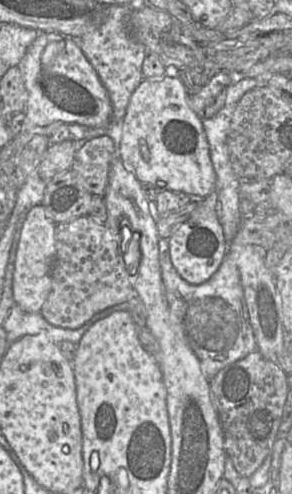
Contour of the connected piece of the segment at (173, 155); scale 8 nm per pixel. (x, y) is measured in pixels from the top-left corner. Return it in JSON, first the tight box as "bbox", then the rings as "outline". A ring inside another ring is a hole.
{"bbox":[119,77,216,198],"outline":[[[178,77],[144,78],[135,89],[123,119],[119,158],[140,182],[151,184],[157,191],[170,190],[205,198],[215,188],[216,174],[202,119],[190,107],[187,88]]]}

